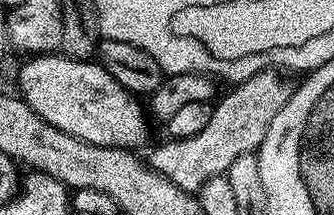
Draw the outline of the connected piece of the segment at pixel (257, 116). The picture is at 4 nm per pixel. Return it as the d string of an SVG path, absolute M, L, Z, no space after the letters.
M267 70L252 74L252 78L241 80L238 84L233 85L229 89L230 93L222 101L219 99L214 104L212 118L208 118L208 122L204 125L204 130L200 130L200 134L192 134L192 138L180 138L179 140L166 138L163 139L163 144L156 145L151 150L150 156L148 155L150 168L164 174L168 178L168 182L176 182L176 186L180 186L180 190L195 194L210 178L225 176L236 158L239 158L240 155L257 153L258 149L262 147L264 138L268 134L268 126L272 126L276 114L280 114L280 110L284 110L288 98L294 93L295 85L289 84L285 78L287 79L281 71Z

